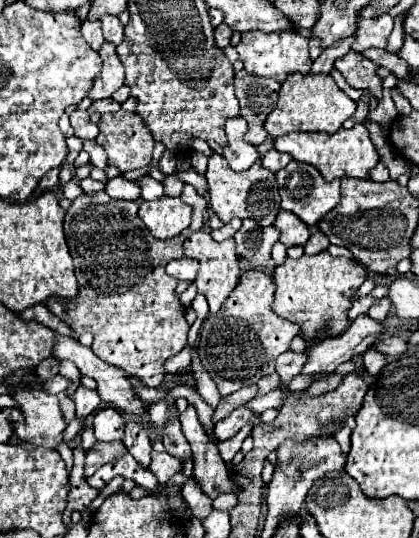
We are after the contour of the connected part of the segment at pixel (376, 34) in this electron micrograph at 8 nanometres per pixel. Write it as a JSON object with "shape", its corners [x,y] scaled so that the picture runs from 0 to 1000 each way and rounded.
{"shape":[[[854,32],[854,54],[840,76],[840,91],[864,99],[883,87],[902,87],[902,91],[921,91],[926,84],[926,69],[936,61],[936,54],[907,54],[902,35],[869,35]]]}

